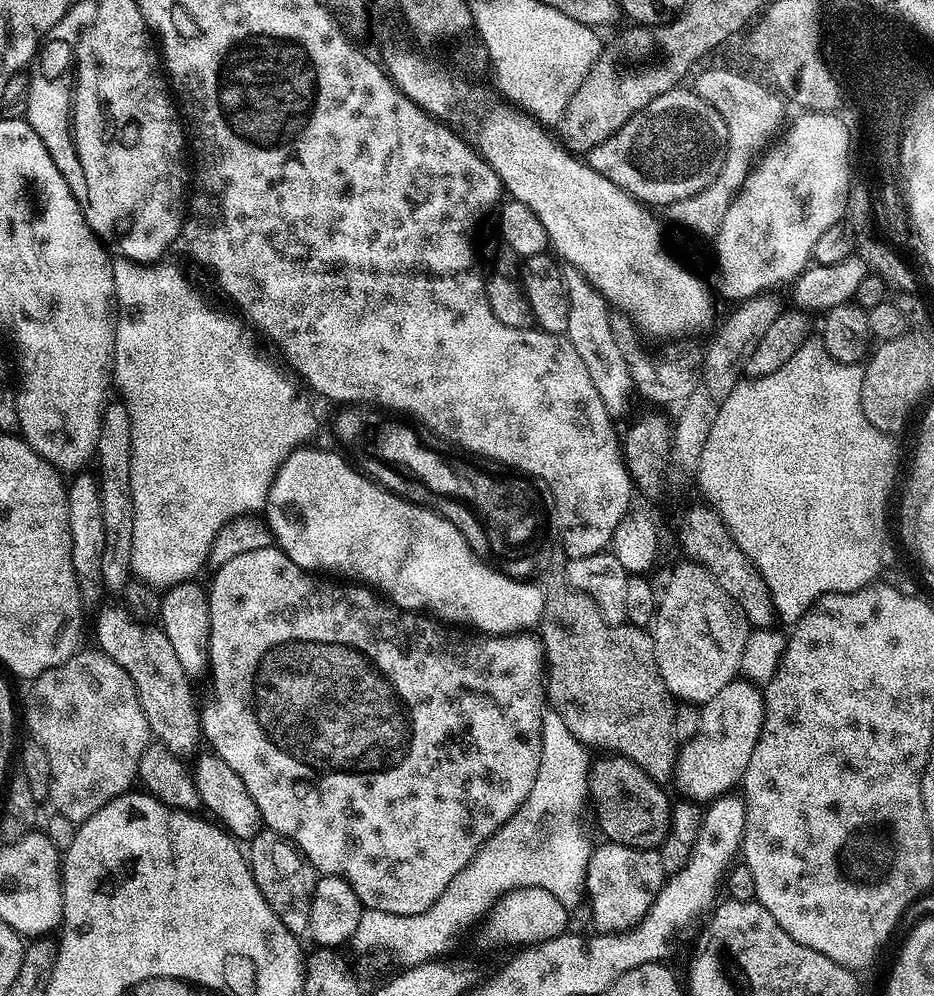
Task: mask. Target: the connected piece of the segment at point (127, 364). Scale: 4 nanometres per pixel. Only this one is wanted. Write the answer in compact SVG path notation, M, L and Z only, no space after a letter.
M116 258L112 261L114 270L114 319L116 321L116 347L114 349L114 382L120 386L126 410L130 410L132 427L132 453L130 454L130 494L134 494L134 551L130 553L132 571L135 577L151 584L157 590L167 590L174 584L191 581L200 572L200 567L209 563L212 543L228 522L239 516L259 513L268 501L270 485L276 472L290 453L301 447L316 432L316 416L304 400L296 400L296 388L280 373L279 363L271 364L256 349L248 337L249 329L235 315L219 312L176 264L157 262L135 264L133 260Z

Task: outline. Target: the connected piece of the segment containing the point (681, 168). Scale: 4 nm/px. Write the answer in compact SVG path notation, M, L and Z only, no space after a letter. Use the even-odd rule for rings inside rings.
M677 86L666 94L654 98L650 106L646 106L630 122L626 122L606 142L594 146L586 154L586 163L602 178L610 178L614 186L626 190L630 195L645 205L661 204L667 206L682 198L690 198L698 194L714 177L720 173L724 165L724 151L728 149L728 127L714 110L711 102L703 100L691 87Z

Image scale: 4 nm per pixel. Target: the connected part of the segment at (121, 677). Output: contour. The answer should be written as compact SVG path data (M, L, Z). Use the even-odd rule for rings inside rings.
M92 646L87 648L75 652L69 660L62 662L62 666L54 666L31 681L27 685L24 716L22 712L22 720L28 723L28 732L32 735L29 737L46 750L46 758L50 761L47 803L53 804L57 814L65 816L72 826L83 824L95 812L102 810L102 806L123 796L137 783L142 754L154 740L146 714L142 714L134 682L130 682L130 674L126 674L126 670L122 670L122 666L118 666L118 662L105 652Z

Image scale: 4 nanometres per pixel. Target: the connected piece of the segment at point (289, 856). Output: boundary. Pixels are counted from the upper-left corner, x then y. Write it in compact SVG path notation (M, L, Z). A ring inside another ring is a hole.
M261 830L247 845L248 864L252 867L254 882L262 890L262 898L270 902L270 910L278 914L282 926L298 938L308 936L310 926L310 902L314 898L314 886L318 879L316 867L307 860L292 841L271 830Z

